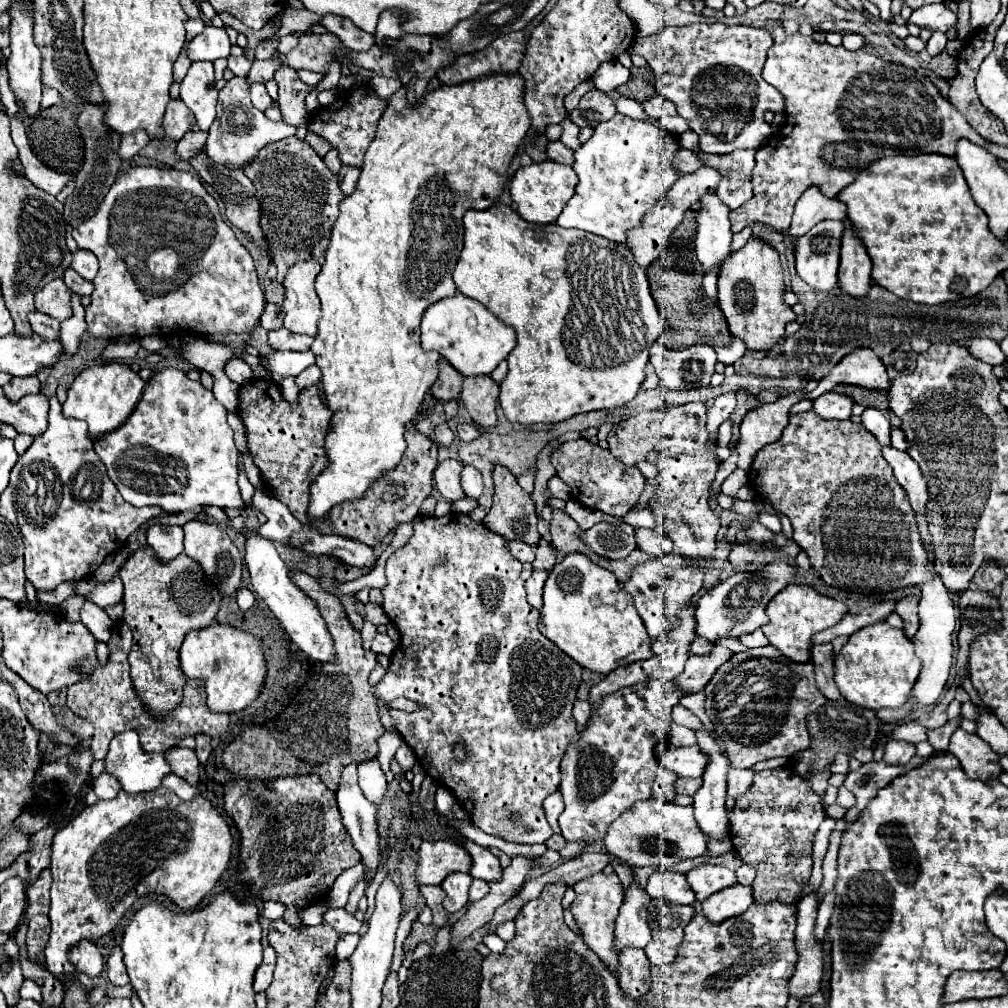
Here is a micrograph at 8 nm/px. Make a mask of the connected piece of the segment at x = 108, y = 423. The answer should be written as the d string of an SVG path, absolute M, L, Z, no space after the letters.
M109 362L87 368L79 372L75 382L69 386L69 396L63 404L63 416L85 420L89 424L89 438L97 440L117 430L131 416L135 404L141 400L143 386L145 382L139 378L139 374L123 362Z

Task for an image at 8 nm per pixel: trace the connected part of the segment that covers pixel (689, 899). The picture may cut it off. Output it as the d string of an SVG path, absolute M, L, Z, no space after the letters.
M661 868L649 878L647 892L653 898L669 900L673 904L695 904L695 892L691 892L691 886L687 884L685 874L671 872L667 868Z

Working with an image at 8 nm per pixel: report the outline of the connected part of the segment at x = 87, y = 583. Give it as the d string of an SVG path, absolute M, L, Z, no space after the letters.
M115 574L109 582L105 584L99 584L95 582L93 578L89 580L79 580L79 586L77 586L77 594L79 596L85 596L87 600L95 602L97 606L117 606L123 598L123 582L119 578L119 574Z

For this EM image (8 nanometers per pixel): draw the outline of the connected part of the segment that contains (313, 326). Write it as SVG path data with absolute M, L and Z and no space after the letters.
M315 260L299 262L287 274L285 286L285 328L295 334L315 336L319 322L319 296L315 292L315 276L321 266Z

